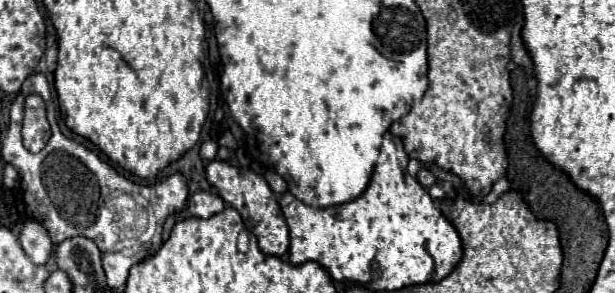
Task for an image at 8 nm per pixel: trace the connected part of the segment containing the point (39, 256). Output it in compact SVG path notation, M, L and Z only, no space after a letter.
M29 221L23 225L19 243L25 249L25 253L29 255L29 259L37 265L45 265L53 255L53 243L49 235L45 233L43 225L37 221Z

